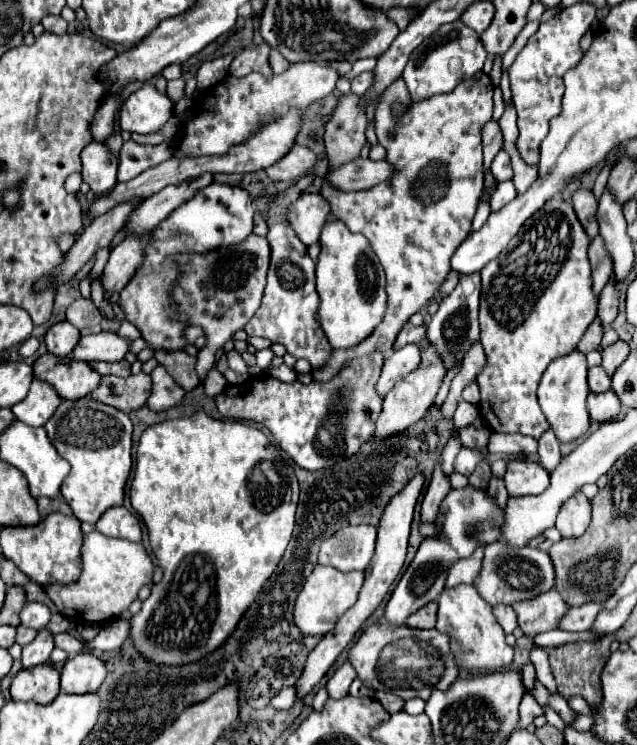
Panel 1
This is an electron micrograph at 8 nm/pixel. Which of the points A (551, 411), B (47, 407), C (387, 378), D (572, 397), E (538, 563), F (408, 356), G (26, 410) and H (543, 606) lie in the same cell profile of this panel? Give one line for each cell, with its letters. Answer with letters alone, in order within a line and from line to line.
A D
B G
C F
E
H

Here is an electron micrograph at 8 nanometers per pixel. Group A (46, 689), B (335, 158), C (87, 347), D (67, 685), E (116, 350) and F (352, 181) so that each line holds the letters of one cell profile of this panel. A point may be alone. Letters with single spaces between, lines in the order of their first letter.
A
B
C E
D
F

